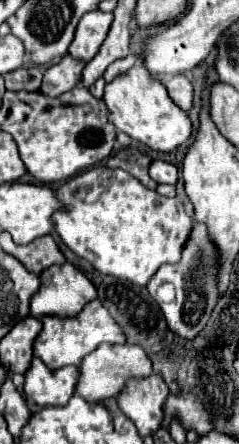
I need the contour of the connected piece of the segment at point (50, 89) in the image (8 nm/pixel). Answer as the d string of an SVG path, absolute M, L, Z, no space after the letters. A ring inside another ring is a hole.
M68 56L62 58L60 64L54 64L50 68L46 68L42 84L40 84L40 92L44 96L62 96L64 92L72 90L82 74L84 64L78 64L78 60L70 60Z

